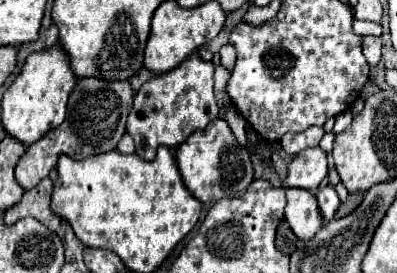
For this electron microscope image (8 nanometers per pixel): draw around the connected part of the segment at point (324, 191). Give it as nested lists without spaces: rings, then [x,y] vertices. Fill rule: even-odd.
[[[322,183],[316,191],[316,197],[318,197],[318,205],[320,205],[320,213],[326,221],[330,221],[334,217],[334,211],[338,209],[340,205],[340,199],[338,199],[338,193],[336,189],[330,185],[330,183]]]

